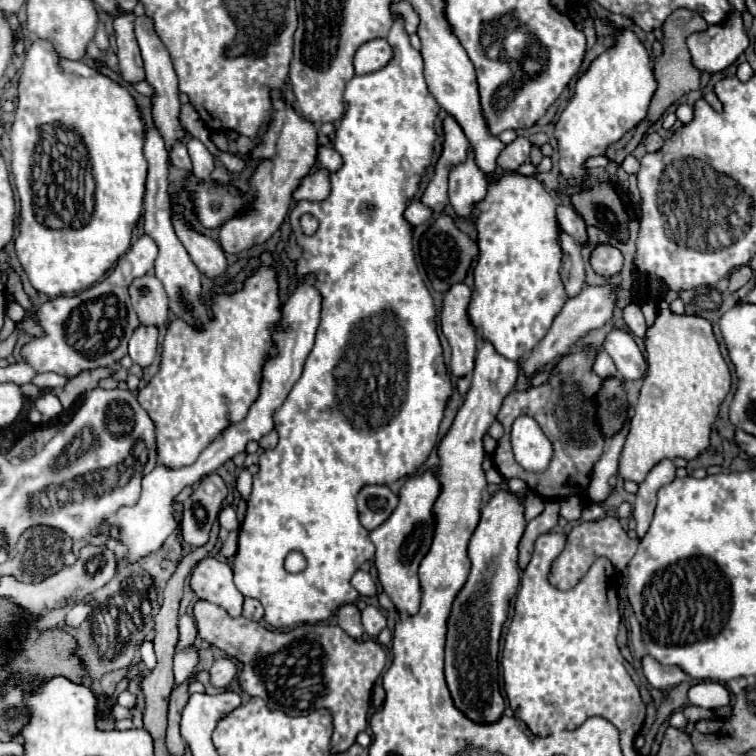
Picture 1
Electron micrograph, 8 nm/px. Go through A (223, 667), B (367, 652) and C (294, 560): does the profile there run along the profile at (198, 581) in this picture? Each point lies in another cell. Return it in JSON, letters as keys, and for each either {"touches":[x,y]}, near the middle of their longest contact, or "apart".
{"A":"apart","B":{"touches":[220,607]},"C":"apart"}

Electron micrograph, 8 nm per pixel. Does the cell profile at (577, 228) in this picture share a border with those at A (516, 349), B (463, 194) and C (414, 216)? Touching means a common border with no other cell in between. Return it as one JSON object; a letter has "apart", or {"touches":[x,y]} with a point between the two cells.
{"A":{"touches":[556,218]},"B":"apart","C":"apart"}

